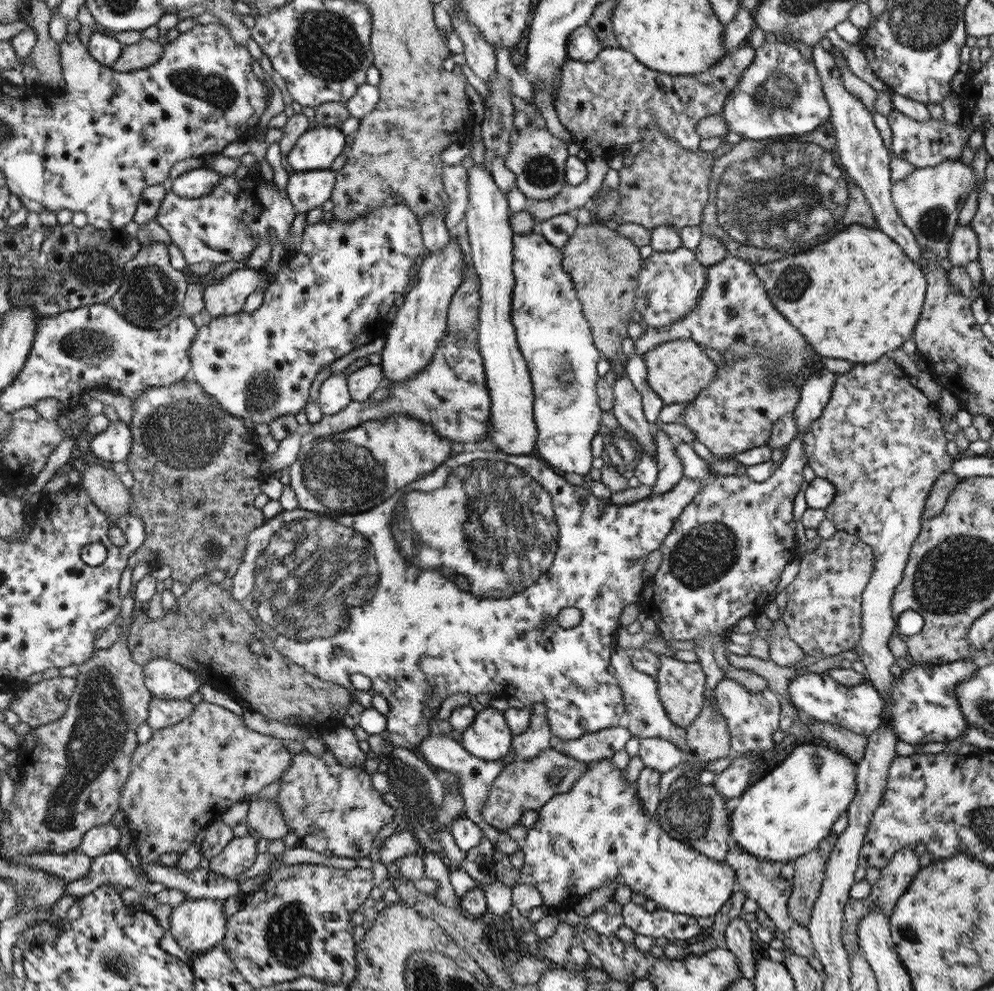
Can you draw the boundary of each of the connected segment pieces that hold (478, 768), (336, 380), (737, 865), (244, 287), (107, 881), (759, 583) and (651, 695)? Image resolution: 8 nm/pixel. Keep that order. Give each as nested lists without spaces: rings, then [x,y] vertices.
[[[428,735],[424,740],[418,743],[417,750],[430,763],[436,766],[439,773],[453,772],[456,780],[459,782],[460,793],[465,802],[464,816],[473,820],[478,824],[484,836],[490,840],[496,849],[496,842],[500,836],[500,831],[496,830],[491,824],[481,817],[481,812],[485,807],[489,792],[493,787],[493,780],[502,772],[505,767],[504,759],[487,761],[481,758],[476,758],[476,755],[470,754],[458,741],[452,739],[450,735]]]
[[[334,374],[322,384],[318,405],[320,405],[323,416],[340,413],[341,410],[353,404],[346,378],[346,374]]]
[[[731,843],[729,852],[724,861],[736,873],[736,883],[741,886],[746,899],[755,900],[761,910],[766,912],[769,919],[774,922],[778,931],[789,933],[792,920],[787,910],[788,900],[791,896],[791,885],[786,878],[780,876],[780,864],[770,862],[770,860],[760,860],[756,856],[750,856],[744,852],[736,843]]]
[[[250,268],[236,269],[235,271],[232,271],[211,285],[205,285],[203,289],[205,311],[213,317],[240,313],[246,302],[246,298],[248,298],[250,294],[259,290],[264,294],[269,286],[270,278],[271,277],[268,274],[266,274],[266,277],[262,277],[260,271]]]
[[[118,850],[92,859],[90,874],[68,883],[64,887],[64,895],[84,898],[88,892],[102,885],[138,886],[138,876],[132,870],[129,860]]]
[[[818,367],[802,386],[800,401],[793,410],[798,427],[796,438],[788,445],[782,463],[768,480],[754,482],[746,473],[740,476],[720,476],[710,473],[710,464],[696,455],[693,445],[674,439],[677,455],[682,461],[684,477],[702,481],[702,489],[686,505],[676,519],[670,534],[662,541],[662,563],[643,591],[638,604],[646,615],[655,620],[658,635],[668,641],[702,640],[706,636],[727,637],[740,618],[751,618],[770,600],[770,594],[780,582],[780,574],[788,562],[798,557],[797,540],[794,536],[794,507],[800,485],[804,482],[802,470],[808,462],[802,437],[806,429],[821,416],[821,411],[832,398],[836,374]]]
[[[616,646],[611,654],[611,665],[615,668],[615,676],[618,678],[626,713],[629,715],[630,723],[628,730],[641,739],[663,738],[683,753],[687,750],[686,729],[674,724],[662,706],[661,700],[656,693],[657,684],[653,676],[638,672],[631,665],[630,651],[625,647]]]

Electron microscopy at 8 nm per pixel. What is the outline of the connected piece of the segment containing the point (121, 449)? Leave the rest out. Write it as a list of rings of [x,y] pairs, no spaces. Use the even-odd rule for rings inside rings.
[[[120,420],[111,424],[90,440],[90,452],[100,460],[126,461],[133,446],[133,432],[130,426]]]

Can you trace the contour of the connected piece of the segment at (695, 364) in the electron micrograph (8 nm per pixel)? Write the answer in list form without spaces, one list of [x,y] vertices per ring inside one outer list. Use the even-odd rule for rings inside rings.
[[[689,338],[670,340],[655,346],[641,358],[648,369],[648,385],[662,399],[664,406],[694,401],[716,377],[718,366],[700,349],[700,344]]]

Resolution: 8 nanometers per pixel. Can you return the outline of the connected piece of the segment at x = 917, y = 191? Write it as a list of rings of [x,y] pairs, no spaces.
[[[955,159],[936,166],[917,168],[891,186],[891,197],[903,223],[914,233],[920,246],[932,249],[939,256],[946,270],[952,267],[947,259],[947,248],[957,229],[959,212],[976,185],[977,172],[973,165]]]

